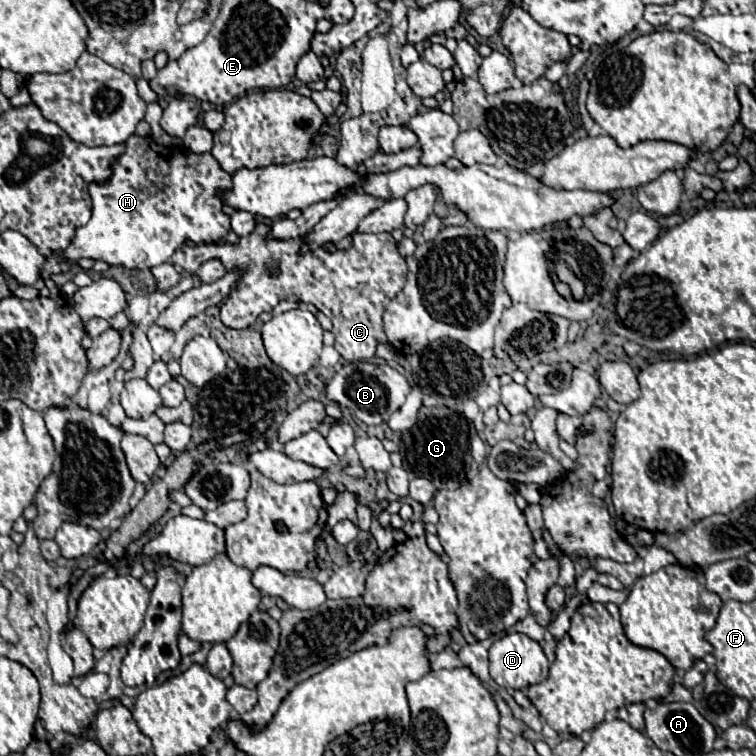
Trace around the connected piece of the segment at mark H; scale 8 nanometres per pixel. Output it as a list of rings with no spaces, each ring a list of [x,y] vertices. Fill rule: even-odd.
[[[132,136],[126,142],[126,150],[112,164],[112,176],[104,182],[90,182],[88,192],[92,196],[92,218],[86,226],[78,228],[74,238],[64,250],[54,250],[46,256],[42,266],[42,278],[70,272],[80,258],[104,260],[110,266],[148,270],[170,260],[174,250],[184,242],[218,244],[230,232],[230,216],[222,212],[224,190],[232,190],[232,178],[226,174],[212,154],[192,154],[184,148],[166,148],[152,136]]]

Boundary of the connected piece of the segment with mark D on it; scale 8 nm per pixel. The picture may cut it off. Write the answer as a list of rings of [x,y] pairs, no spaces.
[[[510,632],[510,634],[504,634],[502,638],[498,638],[490,646],[490,676],[502,688],[526,690],[528,686],[534,686],[546,678],[548,666],[550,666],[550,662],[544,656],[540,644],[530,640],[526,634]]]

